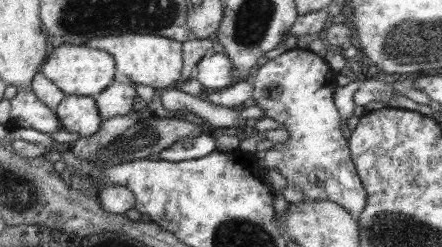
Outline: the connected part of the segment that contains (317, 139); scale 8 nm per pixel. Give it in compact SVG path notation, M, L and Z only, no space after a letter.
M291 48L274 60L263 63L251 79L253 85L251 98L257 101L258 108L264 110L263 117L280 122L281 128L286 128L291 137L285 142L274 144L269 150L256 153L262 166L276 168L287 180L287 184L303 190L308 201L333 201L357 216L365 209L369 196L366 195L365 186L357 173L356 163L348 152L348 142L342 136L342 117L333 101L336 88L334 78L336 72L330 70L330 66L324 62L324 57L320 58L306 49Z

